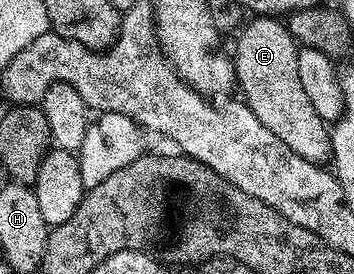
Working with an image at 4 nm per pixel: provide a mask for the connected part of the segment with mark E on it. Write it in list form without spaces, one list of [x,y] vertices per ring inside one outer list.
[[[254,16],[242,24],[236,34],[237,46],[231,49],[235,85],[249,110],[295,155],[308,161],[325,163],[331,157],[331,133],[327,122],[315,115],[315,107],[307,100],[299,84],[299,71],[295,71],[298,42],[289,33],[288,24],[277,17]]]

